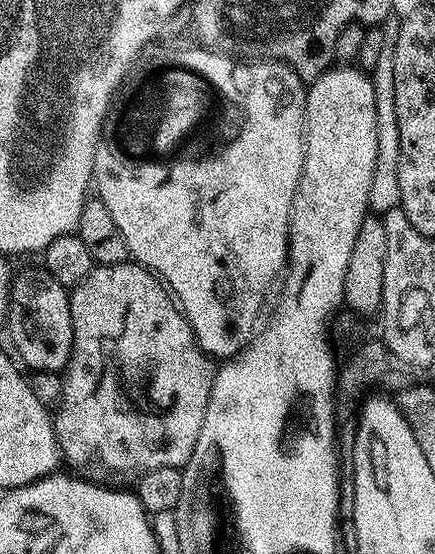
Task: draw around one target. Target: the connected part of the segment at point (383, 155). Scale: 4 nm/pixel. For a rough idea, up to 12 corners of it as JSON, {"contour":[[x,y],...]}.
{"contour":[[400,19],[379,28],[382,54],[370,72],[378,113],[378,157],[368,210],[399,208],[394,45]]}

